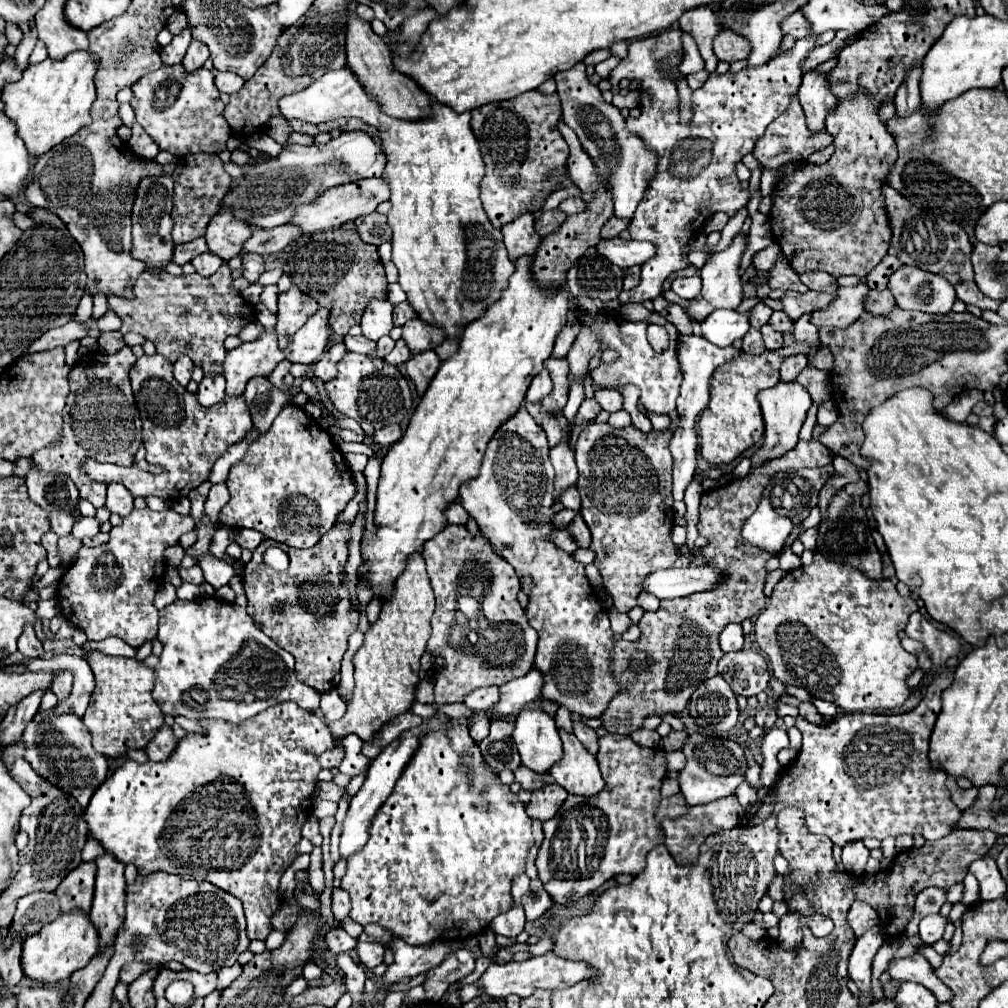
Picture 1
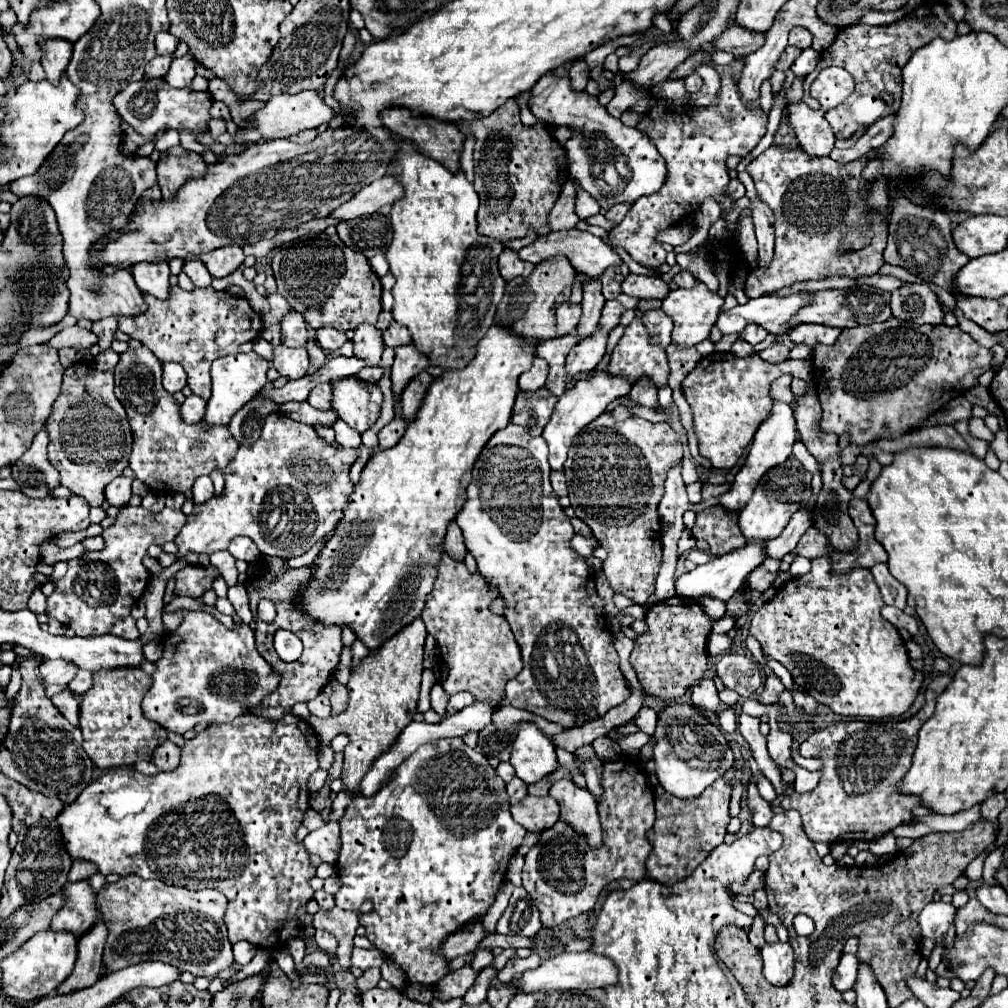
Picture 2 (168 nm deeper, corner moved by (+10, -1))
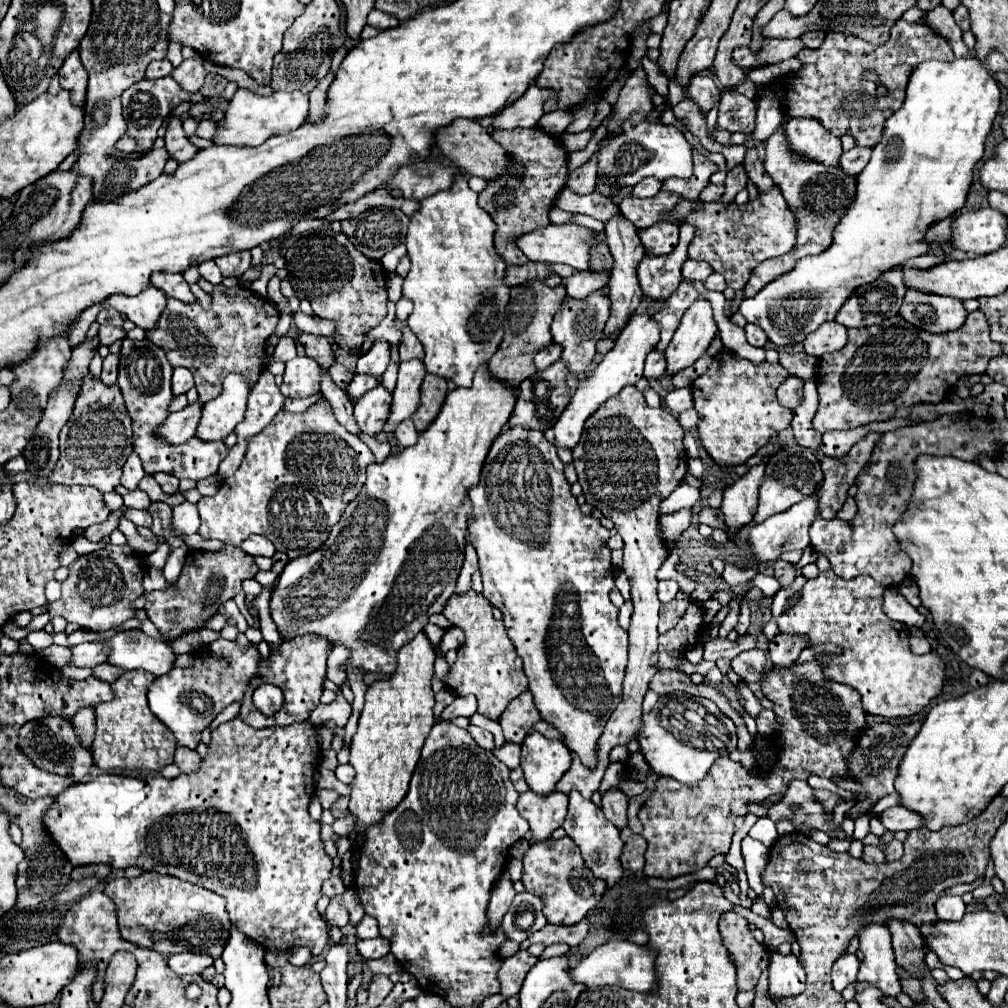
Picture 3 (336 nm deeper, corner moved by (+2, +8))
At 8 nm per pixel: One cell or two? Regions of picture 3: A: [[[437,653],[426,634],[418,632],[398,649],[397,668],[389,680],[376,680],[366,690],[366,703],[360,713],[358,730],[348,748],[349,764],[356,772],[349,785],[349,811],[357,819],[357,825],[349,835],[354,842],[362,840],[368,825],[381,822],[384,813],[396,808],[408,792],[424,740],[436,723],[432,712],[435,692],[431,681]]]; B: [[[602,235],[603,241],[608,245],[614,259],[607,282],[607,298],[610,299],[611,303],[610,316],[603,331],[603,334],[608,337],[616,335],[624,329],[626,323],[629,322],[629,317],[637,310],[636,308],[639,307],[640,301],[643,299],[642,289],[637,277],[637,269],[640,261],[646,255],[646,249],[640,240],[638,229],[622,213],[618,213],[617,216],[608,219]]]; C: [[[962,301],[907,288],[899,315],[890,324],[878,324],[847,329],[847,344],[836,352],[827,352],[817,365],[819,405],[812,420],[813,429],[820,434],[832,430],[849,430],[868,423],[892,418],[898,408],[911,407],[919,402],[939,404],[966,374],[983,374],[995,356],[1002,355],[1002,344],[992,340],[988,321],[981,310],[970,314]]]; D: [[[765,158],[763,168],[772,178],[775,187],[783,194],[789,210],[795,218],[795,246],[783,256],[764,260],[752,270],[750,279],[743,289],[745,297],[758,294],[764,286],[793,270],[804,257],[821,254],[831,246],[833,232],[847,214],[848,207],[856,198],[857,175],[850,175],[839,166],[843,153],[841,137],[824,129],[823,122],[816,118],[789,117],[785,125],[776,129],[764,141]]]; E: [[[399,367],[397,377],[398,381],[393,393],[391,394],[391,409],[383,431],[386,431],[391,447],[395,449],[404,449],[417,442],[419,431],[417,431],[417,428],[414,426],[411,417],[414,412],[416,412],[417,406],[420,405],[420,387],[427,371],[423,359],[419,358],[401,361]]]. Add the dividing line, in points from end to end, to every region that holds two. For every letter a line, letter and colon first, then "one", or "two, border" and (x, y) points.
A: one
B: one
C: two, border (968, 313), (963, 323), (956, 329), (940, 332), (930, 332), (922, 329), (898, 315)
D: two, border (784, 126), (787, 141), (793, 150), (826, 164), (838, 165)
E: two, border (410, 419), (402, 419), (392, 430), (398, 447)

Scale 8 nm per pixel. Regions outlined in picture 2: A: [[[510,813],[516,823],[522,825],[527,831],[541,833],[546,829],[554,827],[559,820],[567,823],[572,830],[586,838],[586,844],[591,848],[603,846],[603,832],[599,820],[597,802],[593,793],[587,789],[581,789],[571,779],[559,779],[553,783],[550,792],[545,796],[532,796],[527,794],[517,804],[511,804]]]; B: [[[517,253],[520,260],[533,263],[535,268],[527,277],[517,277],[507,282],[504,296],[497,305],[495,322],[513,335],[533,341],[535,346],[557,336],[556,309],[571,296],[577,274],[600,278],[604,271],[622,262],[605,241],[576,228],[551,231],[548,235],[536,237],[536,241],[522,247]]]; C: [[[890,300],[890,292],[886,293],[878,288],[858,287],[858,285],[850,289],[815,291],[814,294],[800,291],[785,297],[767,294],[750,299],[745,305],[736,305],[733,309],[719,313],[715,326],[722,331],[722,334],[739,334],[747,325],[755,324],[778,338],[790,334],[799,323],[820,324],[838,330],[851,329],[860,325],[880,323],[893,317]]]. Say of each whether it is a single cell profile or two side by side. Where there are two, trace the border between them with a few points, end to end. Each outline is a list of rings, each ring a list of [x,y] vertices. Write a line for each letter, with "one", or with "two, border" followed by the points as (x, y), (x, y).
A: two, border (549, 793), (557, 802), (560, 819)
B: two, border (535, 266), (545, 259), (562, 255), (570, 263), (576, 274)
C: two, border (813, 294), (812, 301), (803, 306), (789, 320), (795, 325)

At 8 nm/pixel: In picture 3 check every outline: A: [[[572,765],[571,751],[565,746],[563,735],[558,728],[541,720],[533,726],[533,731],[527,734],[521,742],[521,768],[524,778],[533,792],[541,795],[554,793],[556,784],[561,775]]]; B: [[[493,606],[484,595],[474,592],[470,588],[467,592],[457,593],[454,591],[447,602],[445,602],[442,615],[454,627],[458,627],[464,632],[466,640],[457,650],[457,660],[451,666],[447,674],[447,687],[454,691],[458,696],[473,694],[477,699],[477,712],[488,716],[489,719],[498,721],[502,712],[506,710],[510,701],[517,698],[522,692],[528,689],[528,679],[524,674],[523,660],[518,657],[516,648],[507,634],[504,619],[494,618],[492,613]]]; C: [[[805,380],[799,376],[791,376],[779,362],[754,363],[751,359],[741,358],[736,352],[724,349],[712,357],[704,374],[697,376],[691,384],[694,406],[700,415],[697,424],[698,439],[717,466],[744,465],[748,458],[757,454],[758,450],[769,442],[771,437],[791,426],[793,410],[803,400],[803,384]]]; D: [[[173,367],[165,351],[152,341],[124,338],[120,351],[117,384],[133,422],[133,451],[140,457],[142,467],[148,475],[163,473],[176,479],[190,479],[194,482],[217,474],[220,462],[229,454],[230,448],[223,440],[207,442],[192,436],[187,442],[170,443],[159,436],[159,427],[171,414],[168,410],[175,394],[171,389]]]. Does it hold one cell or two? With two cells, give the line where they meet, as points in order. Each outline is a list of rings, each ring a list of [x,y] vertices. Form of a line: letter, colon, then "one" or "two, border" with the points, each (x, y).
A: two, border (533, 730), (535, 729), (543, 735), (562, 741)
B: one
C: two, border (788, 374), (777, 386), (775, 393), (776, 398), (792, 410)
D: one

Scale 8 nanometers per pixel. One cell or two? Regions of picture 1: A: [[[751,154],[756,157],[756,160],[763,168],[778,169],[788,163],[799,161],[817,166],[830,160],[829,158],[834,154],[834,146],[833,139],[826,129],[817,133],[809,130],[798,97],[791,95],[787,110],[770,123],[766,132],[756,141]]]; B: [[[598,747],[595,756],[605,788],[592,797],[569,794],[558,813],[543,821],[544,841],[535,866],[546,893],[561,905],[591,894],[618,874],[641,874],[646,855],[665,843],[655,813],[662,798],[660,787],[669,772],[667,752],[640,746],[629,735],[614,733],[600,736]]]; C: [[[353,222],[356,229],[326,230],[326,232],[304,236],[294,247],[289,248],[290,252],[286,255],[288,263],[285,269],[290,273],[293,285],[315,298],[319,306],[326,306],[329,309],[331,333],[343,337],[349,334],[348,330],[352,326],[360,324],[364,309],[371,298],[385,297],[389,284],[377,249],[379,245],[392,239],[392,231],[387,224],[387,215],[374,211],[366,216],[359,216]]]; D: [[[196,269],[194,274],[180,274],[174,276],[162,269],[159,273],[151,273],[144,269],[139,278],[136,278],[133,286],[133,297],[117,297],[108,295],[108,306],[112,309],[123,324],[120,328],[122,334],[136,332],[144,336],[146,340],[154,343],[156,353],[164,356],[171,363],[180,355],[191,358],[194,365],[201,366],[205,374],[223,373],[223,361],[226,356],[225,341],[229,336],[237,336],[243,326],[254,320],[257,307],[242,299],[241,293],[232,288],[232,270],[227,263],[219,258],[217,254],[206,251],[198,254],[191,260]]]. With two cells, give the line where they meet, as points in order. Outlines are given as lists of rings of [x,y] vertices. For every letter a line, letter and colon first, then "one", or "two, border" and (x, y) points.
A: two, border (832, 144), (815, 151), (806, 161)
B: one
C: two, border (356, 229), (356, 232), (363, 241), (376, 247)
D: two, border (223, 263), (214, 273), (208, 276), (195, 272)

